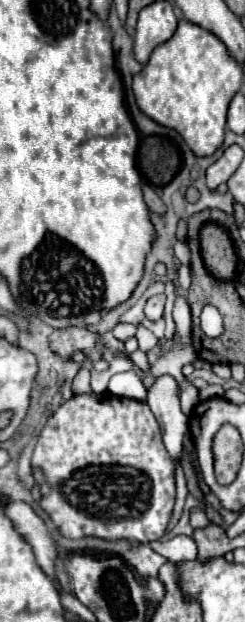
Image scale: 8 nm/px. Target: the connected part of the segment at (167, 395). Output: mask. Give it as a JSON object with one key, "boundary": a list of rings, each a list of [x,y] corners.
{"boundary":[[[162,375],[148,389],[146,401],[160,423],[166,451],[178,463],[182,459],[182,439],[188,431],[188,417],[180,411],[178,383],[170,375]]]}

